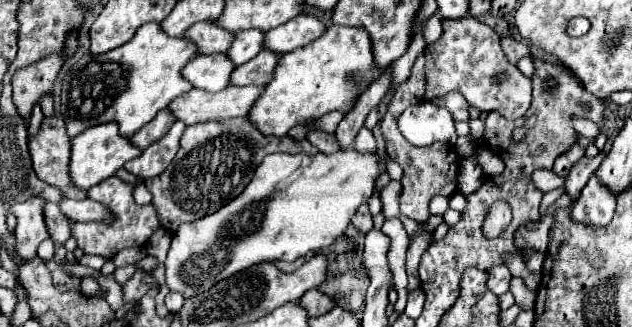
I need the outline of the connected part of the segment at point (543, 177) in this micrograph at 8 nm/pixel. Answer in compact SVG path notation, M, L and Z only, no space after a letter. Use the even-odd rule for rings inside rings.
M535 170L531 178L535 186L543 193L560 188L564 185L564 179L553 172L539 172L539 170Z

